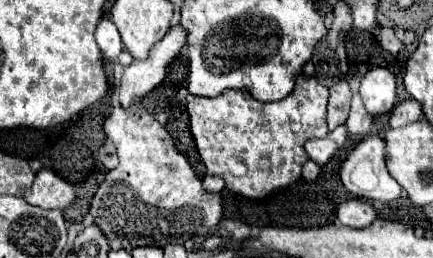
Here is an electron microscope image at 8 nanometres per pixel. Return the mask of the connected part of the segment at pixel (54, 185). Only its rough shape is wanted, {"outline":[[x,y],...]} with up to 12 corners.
{"outline":[[40,169],[24,199],[42,209],[66,209],[74,187]]}

